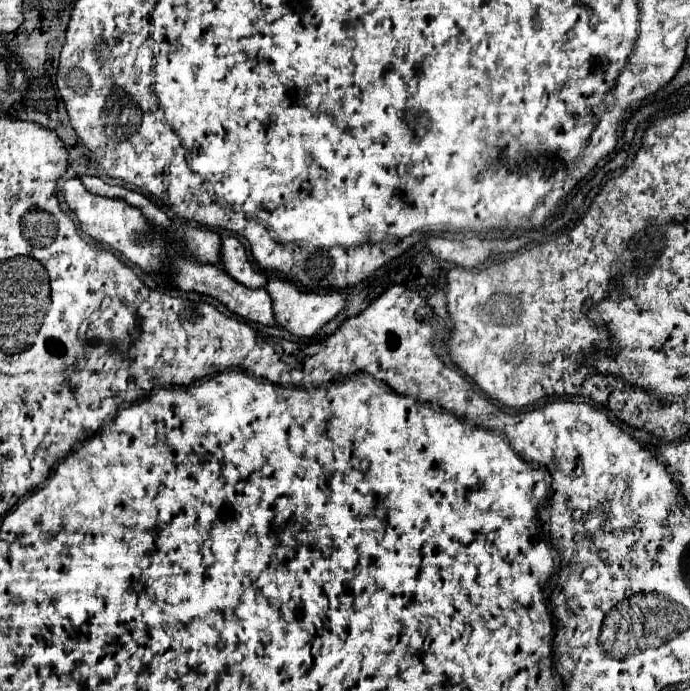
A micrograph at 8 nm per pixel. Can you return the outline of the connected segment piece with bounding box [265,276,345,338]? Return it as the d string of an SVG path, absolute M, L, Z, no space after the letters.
M269 278L267 282L267 292L271 294L271 300L273 300L273 312L277 316L277 322L289 330L291 334L295 336L315 336L327 322L331 322L339 312L345 310L345 298L339 294L339 292L329 292L329 294L315 294L315 292L299 292L295 284L291 282L285 282L285 280L279 280L279 278Z

